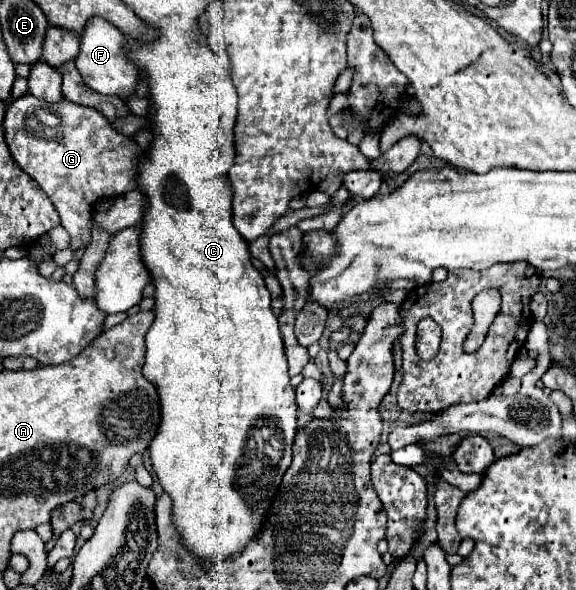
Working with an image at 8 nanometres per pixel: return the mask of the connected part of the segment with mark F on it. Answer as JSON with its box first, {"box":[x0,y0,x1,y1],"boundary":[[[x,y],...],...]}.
{"box":[75,16,139,98],"boundary":[[[93,16],[87,20],[81,32],[81,44],[79,44],[79,54],[75,56],[75,66],[83,78],[83,82],[91,88],[97,90],[99,94],[109,94],[109,96],[121,96],[127,98],[133,94],[133,88],[137,84],[139,72],[135,66],[131,66],[123,54],[123,46],[127,38],[107,20]]]}

